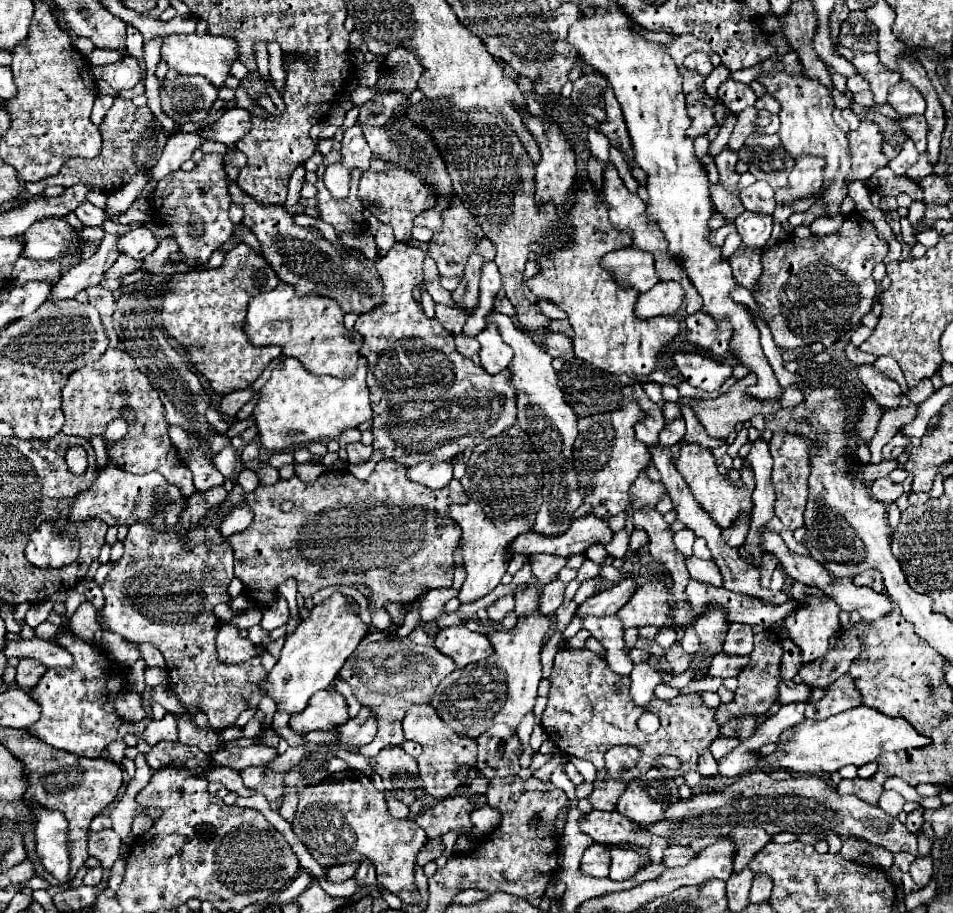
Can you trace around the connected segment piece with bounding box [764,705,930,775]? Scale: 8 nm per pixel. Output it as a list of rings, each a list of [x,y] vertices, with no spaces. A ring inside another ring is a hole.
[[[860,705],[850,711],[842,711],[842,715],[834,715],[830,719],[813,721],[804,719],[798,725],[782,732],[777,749],[772,755],[766,755],[764,761],[776,769],[786,769],[794,775],[820,775],[820,773],[836,773],[844,765],[862,767],[882,751],[900,751],[908,747],[924,747],[930,743],[928,737],[920,735],[906,719],[886,717],[872,707]]]

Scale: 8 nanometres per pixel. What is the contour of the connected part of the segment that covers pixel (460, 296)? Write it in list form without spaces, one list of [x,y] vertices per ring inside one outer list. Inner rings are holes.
[[[472,253],[468,257],[464,275],[460,285],[451,293],[454,303],[460,307],[468,309],[468,313],[478,305],[478,281],[480,281],[480,267],[482,267],[482,257],[478,253]]]

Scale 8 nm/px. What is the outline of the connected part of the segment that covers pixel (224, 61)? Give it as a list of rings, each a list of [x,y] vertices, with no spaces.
[[[168,35],[162,37],[160,47],[162,61],[180,75],[202,75],[206,77],[214,87],[222,87],[224,79],[230,75],[230,63],[238,59],[236,43],[230,37],[214,37],[214,35]]]

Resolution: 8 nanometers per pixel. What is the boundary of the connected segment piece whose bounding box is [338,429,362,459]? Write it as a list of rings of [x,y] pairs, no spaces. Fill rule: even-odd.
[[[358,429],[344,431],[344,433],[338,437],[338,443],[340,443],[340,459],[346,459],[346,445],[360,441],[360,437],[362,437],[362,433],[360,433]]]

